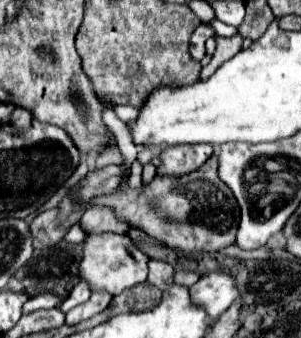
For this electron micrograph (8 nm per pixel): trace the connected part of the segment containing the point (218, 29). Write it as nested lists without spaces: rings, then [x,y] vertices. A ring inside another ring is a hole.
[[[213,19],[212,21],[210,21],[210,23],[207,24],[214,29],[214,32],[217,36],[232,37],[239,33],[238,28],[226,25],[218,19]]]

